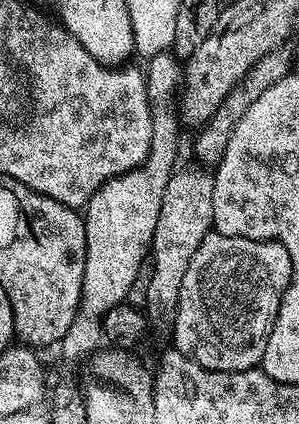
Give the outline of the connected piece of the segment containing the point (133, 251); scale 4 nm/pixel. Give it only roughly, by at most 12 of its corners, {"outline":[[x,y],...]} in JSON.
{"outline":[[170,52],[145,78],[152,146],[83,211],[80,306],[60,341],[81,363],[103,345],[104,314],[129,299],[178,164]]}

